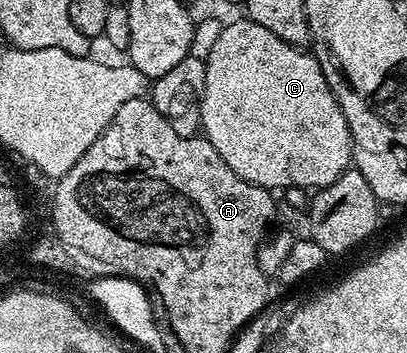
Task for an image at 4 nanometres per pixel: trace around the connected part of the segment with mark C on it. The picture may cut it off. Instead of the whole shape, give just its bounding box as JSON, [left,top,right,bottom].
[201,20,353,192]

